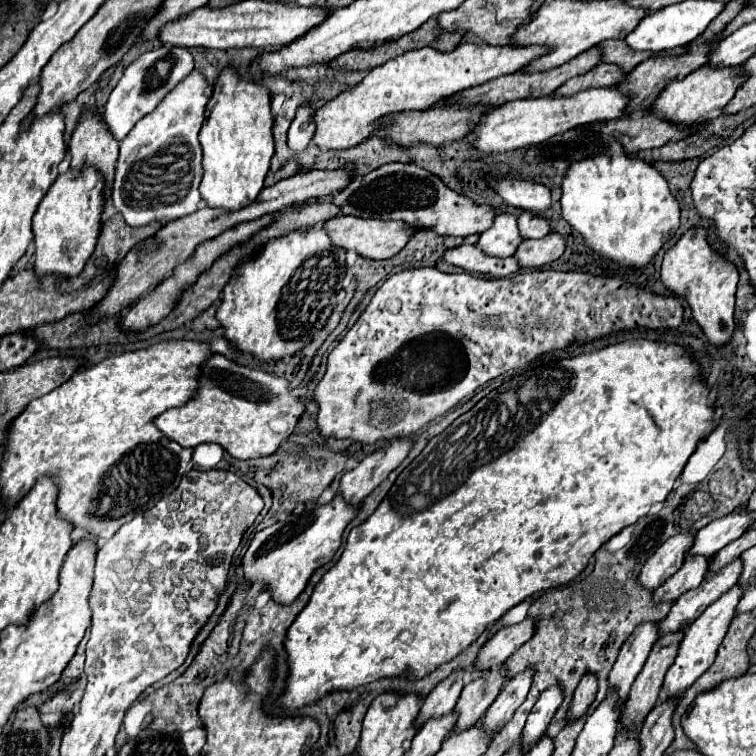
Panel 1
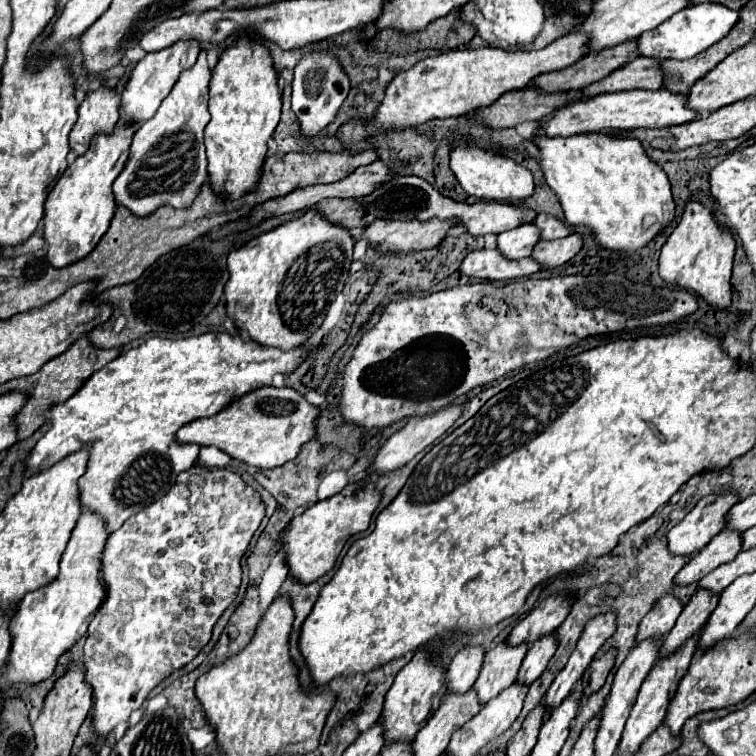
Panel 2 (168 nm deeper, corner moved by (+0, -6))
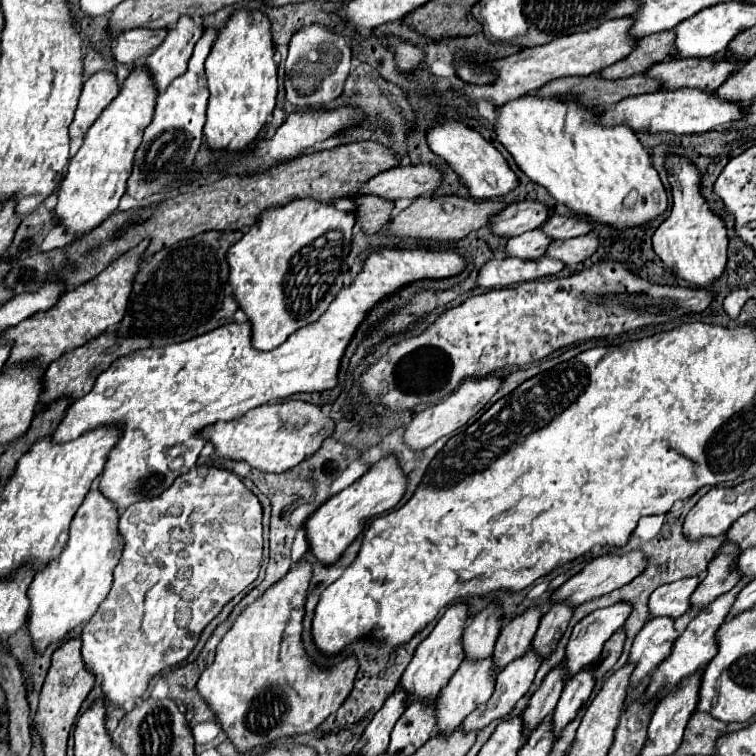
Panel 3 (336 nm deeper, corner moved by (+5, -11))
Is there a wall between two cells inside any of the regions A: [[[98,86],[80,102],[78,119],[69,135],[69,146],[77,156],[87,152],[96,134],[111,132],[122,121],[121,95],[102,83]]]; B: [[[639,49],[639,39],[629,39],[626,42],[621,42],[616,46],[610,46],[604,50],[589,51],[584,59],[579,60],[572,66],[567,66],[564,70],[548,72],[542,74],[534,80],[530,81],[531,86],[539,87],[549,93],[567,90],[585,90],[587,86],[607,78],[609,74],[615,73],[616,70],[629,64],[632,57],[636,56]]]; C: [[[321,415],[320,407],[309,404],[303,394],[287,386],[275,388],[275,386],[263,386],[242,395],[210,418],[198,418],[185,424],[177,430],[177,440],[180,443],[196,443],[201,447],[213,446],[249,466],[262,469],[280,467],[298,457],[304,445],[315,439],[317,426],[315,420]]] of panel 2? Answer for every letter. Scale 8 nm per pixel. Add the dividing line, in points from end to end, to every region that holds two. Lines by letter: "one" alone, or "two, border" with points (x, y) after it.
A: one
B: one
C: one

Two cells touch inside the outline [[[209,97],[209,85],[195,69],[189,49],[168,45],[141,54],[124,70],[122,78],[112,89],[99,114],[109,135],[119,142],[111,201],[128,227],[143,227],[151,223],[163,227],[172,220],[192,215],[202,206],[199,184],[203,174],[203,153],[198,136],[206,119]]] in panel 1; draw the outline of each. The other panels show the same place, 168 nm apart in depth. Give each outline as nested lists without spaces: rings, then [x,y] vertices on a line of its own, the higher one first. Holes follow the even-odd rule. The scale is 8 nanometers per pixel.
[[[163,45],[141,54],[124,70],[122,78],[112,89],[108,102],[99,112],[109,135],[119,143],[124,140],[136,123],[159,107],[167,94],[189,76],[192,70],[195,70],[193,56],[184,47]]]
[[[196,69],[192,70],[189,76],[167,94],[159,107],[140,119],[128,136],[120,141],[111,201],[128,227],[143,227],[151,223],[158,223],[163,227],[172,223],[172,220],[192,215],[202,206],[203,198],[200,195],[199,184],[203,174],[203,153],[198,136],[206,119],[209,97],[206,79]]]

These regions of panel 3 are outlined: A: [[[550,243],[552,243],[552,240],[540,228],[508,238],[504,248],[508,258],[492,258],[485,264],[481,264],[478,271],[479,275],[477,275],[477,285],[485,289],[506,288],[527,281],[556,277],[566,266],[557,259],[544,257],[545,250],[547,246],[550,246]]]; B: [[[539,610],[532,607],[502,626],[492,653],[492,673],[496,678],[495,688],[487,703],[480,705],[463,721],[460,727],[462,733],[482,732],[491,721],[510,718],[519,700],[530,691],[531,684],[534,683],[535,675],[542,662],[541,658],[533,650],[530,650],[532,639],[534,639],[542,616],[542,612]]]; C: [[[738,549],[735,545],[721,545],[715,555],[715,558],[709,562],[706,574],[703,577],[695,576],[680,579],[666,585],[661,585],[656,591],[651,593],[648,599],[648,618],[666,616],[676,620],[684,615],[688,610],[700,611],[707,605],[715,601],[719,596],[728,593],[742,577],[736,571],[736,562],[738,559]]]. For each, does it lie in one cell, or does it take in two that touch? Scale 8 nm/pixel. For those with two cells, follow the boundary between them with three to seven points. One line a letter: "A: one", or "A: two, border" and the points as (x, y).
A: two, border (543, 256), (534, 259), (508, 257)
B: two, border (529, 650), (525, 651), (518, 658), (513, 659), (495, 675)
C: two, border (701, 577), (690, 594), (690, 609)

